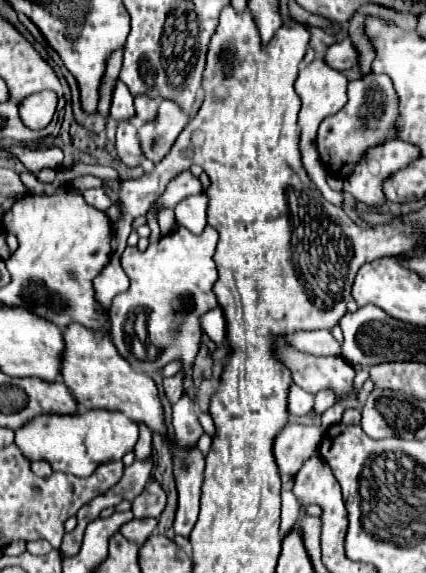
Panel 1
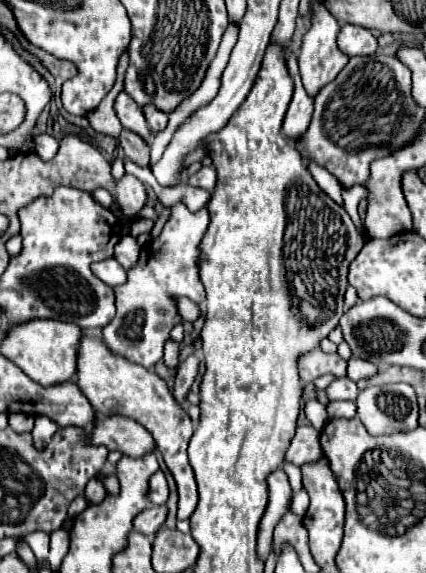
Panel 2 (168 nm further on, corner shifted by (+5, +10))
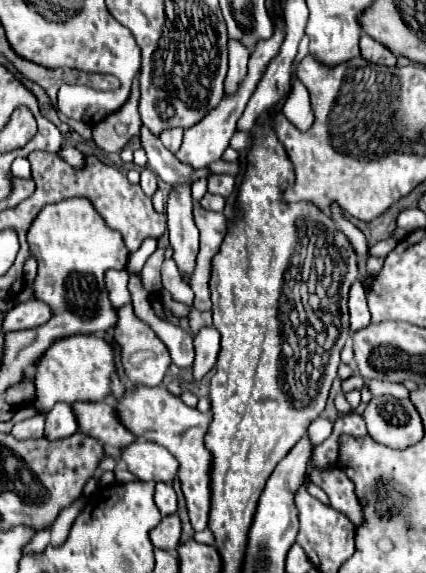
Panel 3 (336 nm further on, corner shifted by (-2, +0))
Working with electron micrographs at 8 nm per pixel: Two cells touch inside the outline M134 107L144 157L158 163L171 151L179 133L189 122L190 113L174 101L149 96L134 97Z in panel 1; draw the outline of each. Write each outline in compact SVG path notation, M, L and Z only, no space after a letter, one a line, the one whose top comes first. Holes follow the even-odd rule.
M149 96L134 97L135 122L142 124L155 121L158 115L159 103L158 99L152 99Z
M165 99L159 101L156 120L137 126L144 157L156 163L171 151L179 133L190 120L190 113L180 108L176 102Z

